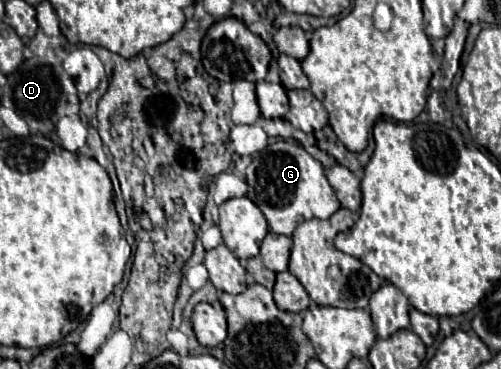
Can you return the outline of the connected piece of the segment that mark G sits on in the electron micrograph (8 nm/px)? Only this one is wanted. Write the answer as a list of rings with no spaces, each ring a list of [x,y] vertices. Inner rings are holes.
[[[276,141],[252,157],[246,167],[246,183],[250,187],[248,197],[264,213],[268,227],[276,235],[292,235],[294,229],[308,219],[328,219],[340,209],[340,201],[330,187],[324,167],[302,145],[290,141]]]

